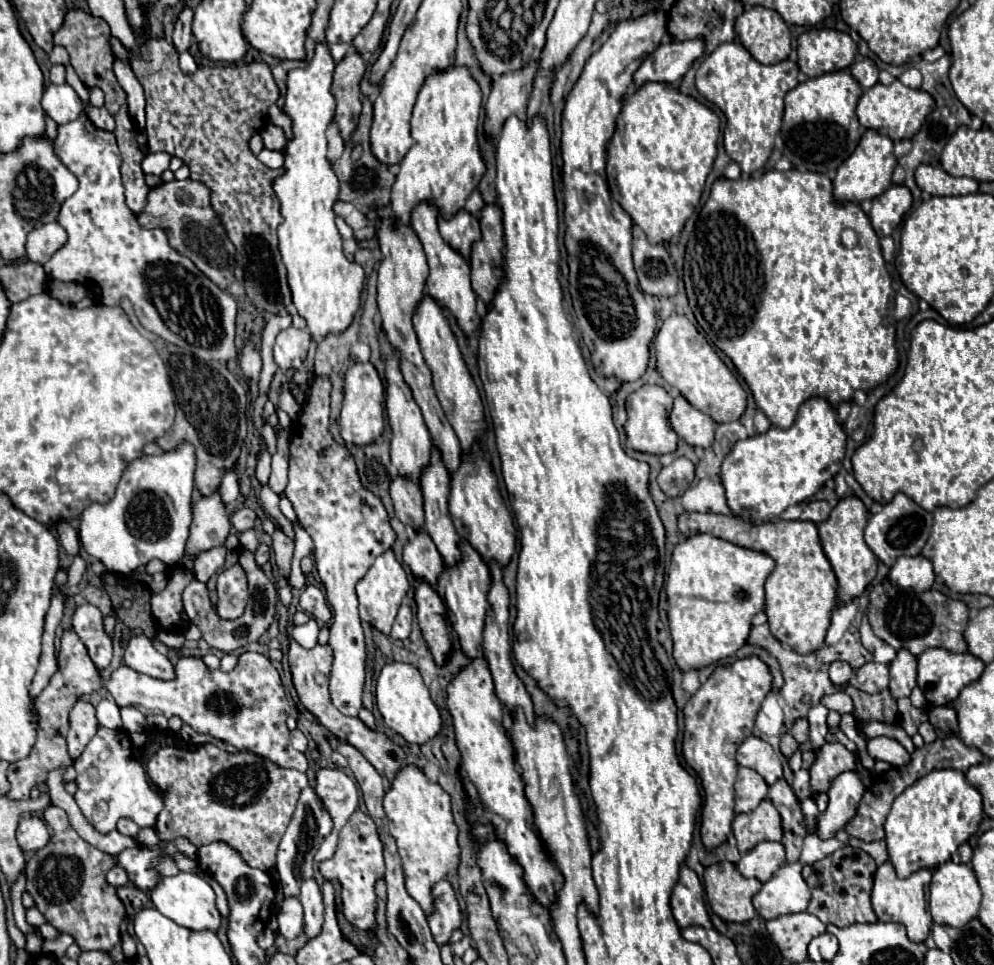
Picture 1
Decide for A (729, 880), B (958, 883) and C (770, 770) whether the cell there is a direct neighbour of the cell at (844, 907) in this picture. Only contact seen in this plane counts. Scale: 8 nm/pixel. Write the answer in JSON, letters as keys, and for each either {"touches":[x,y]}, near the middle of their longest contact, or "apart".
{"A":"apart","B":"apart","C":"apart"}

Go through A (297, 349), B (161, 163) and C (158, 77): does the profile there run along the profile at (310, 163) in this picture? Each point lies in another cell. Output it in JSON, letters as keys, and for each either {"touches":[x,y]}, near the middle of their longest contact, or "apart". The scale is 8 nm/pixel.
{"A":{"touches":[310,334]},"B":"apart","C":{"touches":[277,237]}}

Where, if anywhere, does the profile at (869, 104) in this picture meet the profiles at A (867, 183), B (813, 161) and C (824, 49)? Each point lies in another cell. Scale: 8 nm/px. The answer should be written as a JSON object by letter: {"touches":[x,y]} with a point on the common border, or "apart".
{"A":{"touches":[880,133]},"B":{"touches":[856,112]},"C":"apart"}

